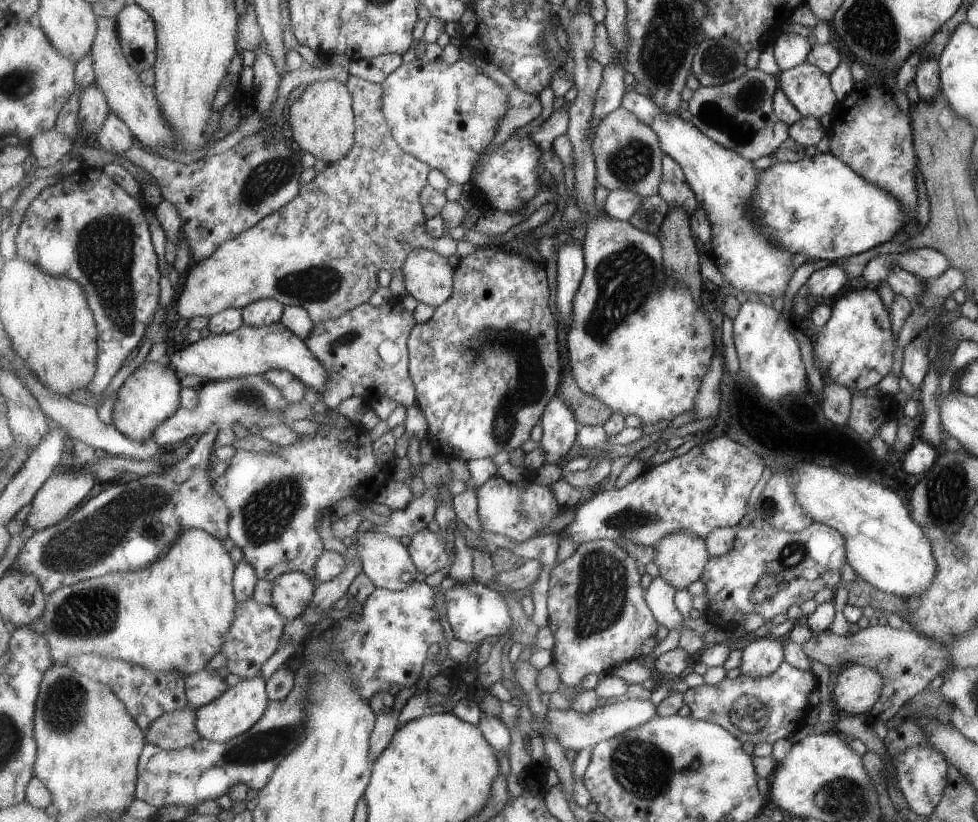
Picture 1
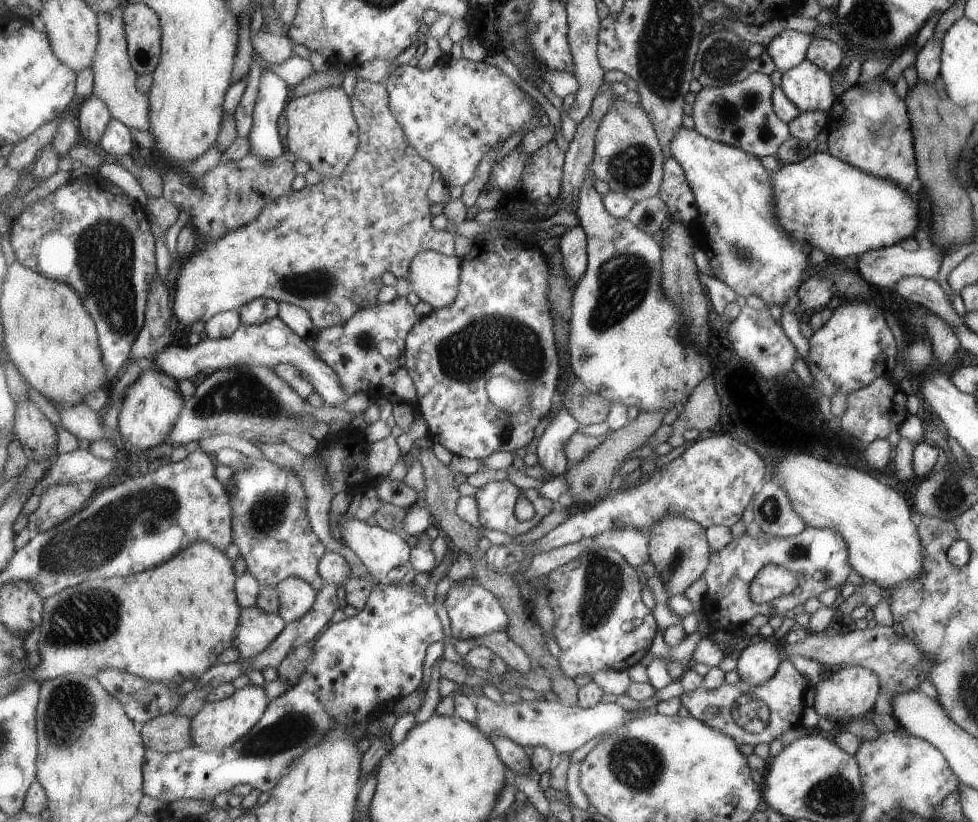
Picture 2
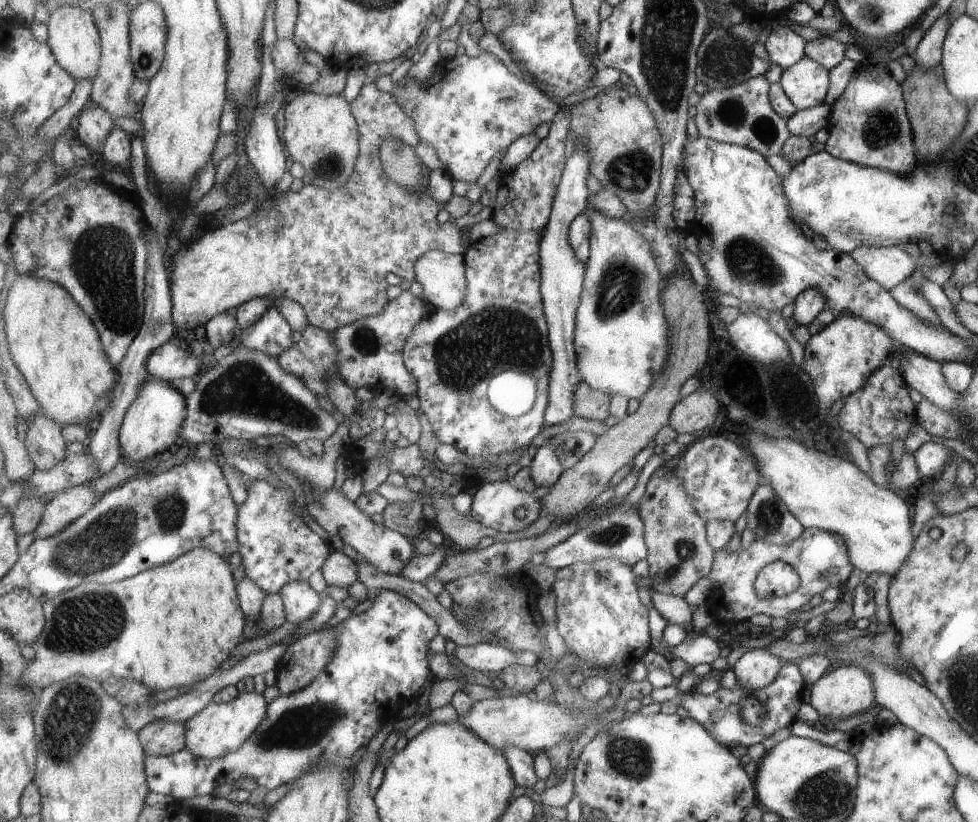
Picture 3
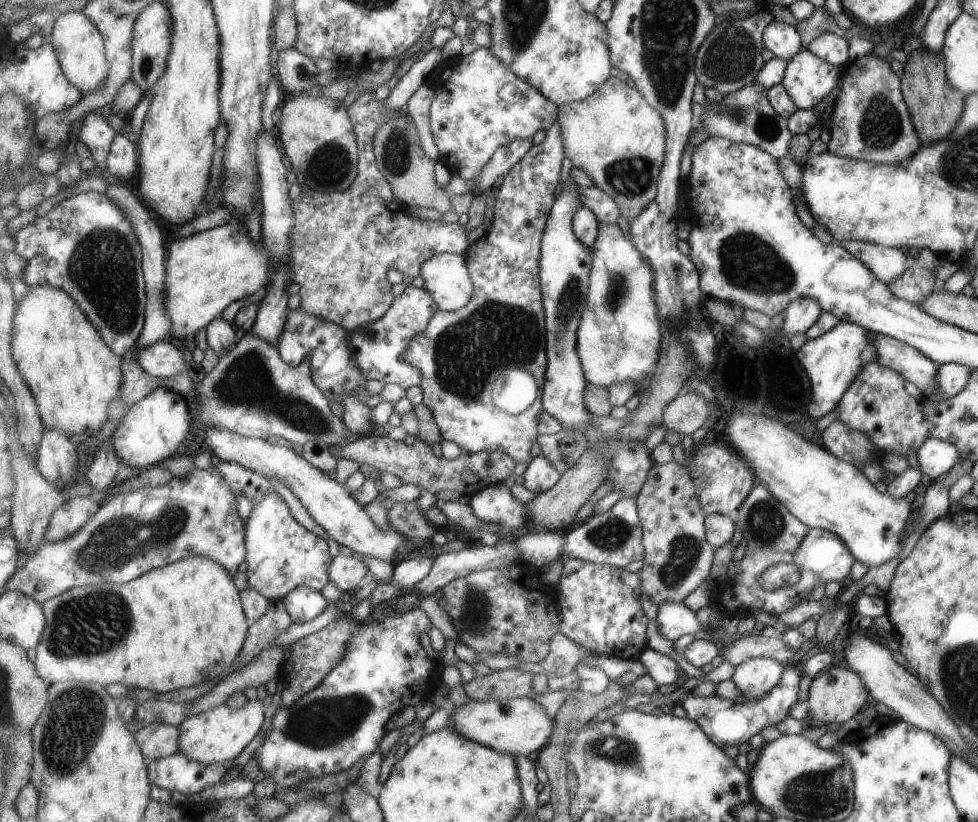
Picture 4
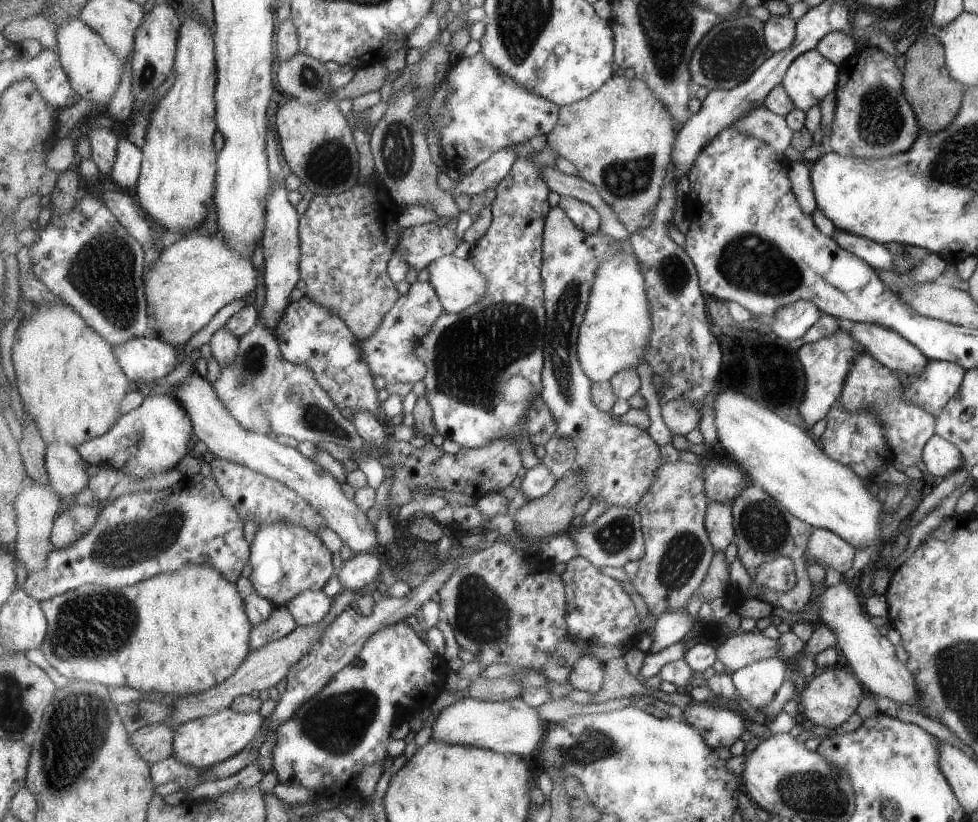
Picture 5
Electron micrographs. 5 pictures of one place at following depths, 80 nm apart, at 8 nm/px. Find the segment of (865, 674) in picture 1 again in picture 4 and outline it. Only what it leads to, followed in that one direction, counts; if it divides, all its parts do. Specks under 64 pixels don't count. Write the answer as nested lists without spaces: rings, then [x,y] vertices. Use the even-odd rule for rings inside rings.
[[[843,666],[829,667],[813,678],[809,684],[809,694],[807,694],[807,708],[812,717],[823,725],[839,724],[851,719],[859,710],[866,705],[867,688],[862,677],[857,672]]]

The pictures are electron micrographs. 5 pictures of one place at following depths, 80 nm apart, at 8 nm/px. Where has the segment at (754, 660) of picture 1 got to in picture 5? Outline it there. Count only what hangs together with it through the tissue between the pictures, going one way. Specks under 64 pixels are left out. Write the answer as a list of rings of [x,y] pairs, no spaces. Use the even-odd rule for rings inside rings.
[[[779,658],[757,660],[733,672],[732,681],[743,699],[755,708],[763,708],[782,687],[786,668]]]

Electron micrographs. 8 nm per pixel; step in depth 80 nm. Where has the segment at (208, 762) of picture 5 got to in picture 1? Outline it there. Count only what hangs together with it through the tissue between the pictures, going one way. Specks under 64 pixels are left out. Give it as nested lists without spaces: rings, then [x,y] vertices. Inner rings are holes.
[[[261,675],[254,679],[241,678],[241,682],[229,687],[222,697],[198,709],[198,729],[202,738],[224,743],[253,728],[270,706],[265,684],[267,682]]]

